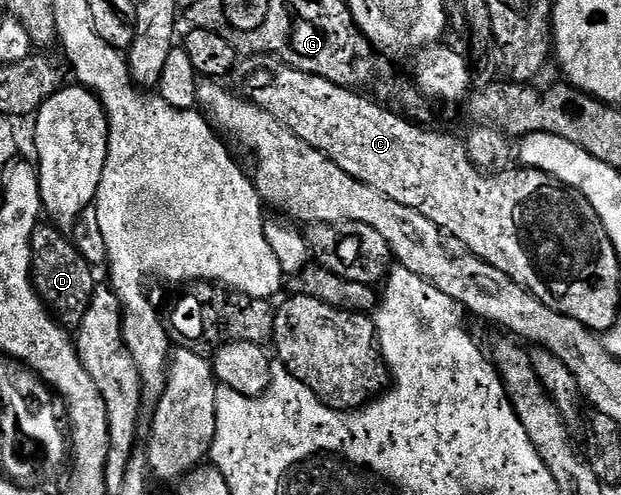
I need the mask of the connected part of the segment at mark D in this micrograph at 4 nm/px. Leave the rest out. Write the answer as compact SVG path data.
M39 223L30 239L30 278L42 303L50 309L58 323L74 330L84 318L94 293L95 269L76 250L73 239L65 231L47 224Z

